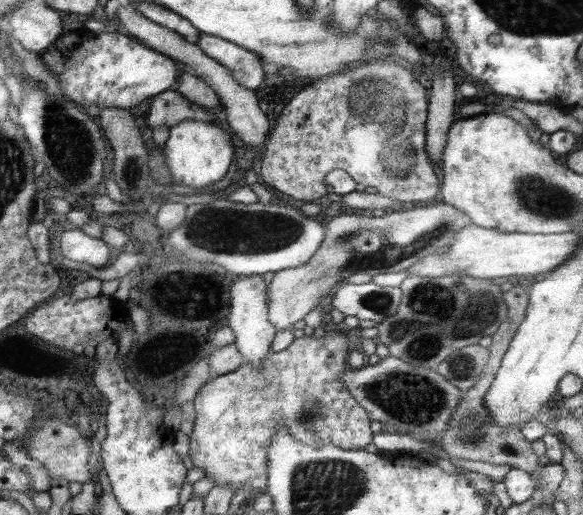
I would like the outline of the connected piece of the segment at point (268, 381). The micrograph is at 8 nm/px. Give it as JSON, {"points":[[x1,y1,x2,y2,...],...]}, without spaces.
{"points":[[336,330,327,331,321,338,313,338,312,335,296,338,285,350,269,353,258,367,246,362,234,371,205,382,194,398,196,418,188,453,194,467,203,468,204,476,211,478,217,487,231,487,233,491,244,487,249,496,258,496,268,489,268,448,280,426,297,442,307,446,333,444,345,450,365,449,374,439,370,416,340,379,347,370,349,340,345,332,339,334,339,340,335,340,334,332]]}

